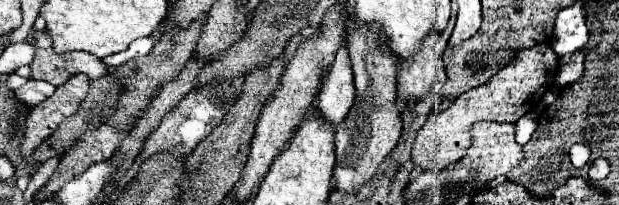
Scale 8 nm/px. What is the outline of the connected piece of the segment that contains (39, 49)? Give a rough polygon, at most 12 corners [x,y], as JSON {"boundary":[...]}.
{"boundary":[[30,30],[32,78],[64,84],[74,74],[106,76],[88,52],[56,54],[46,30]]}

